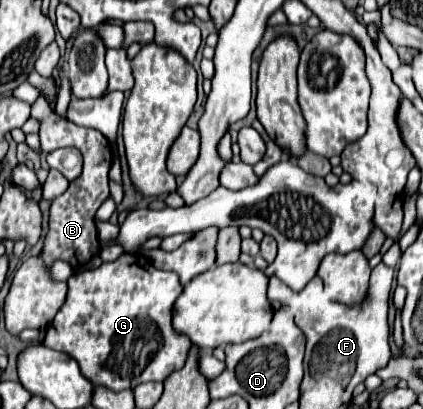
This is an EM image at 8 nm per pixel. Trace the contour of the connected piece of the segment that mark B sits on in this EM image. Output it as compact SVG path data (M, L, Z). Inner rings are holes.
M41 97L33 107L31 107L31 117L39 119L41 129L39 129L39 141L41 149L59 149L59 147L77 147L83 155L83 173L69 183L69 189L57 197L51 205L51 217L49 217L49 235L45 239L43 247L43 261L47 265L53 265L55 259L67 261L73 269L79 269L81 263L95 251L99 249L99 239L97 239L97 229L95 229L95 213L99 205L109 197L109 181L107 173L111 167L111 147L107 137L103 137L99 131L93 129L83 129L51 111L49 103Z

